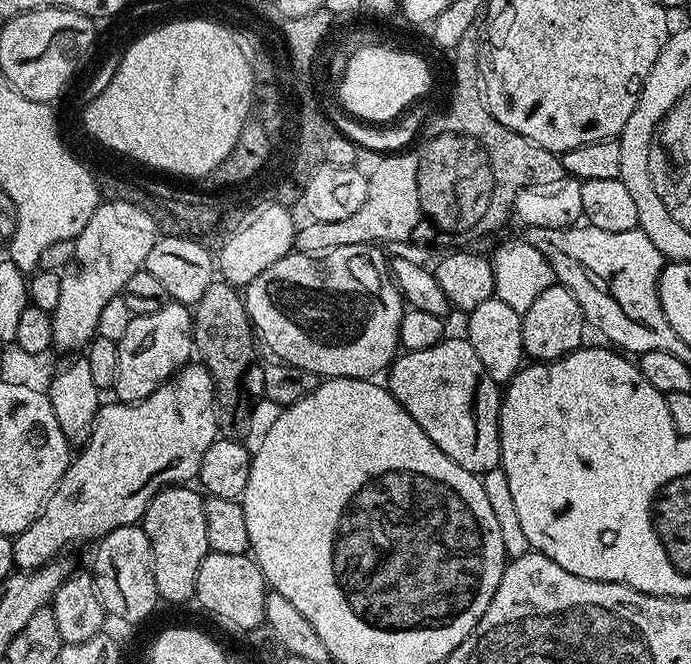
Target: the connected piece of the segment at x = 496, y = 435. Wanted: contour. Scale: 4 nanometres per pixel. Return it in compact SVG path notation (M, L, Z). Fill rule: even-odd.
M466 338L439 340L426 350L397 355L387 369L386 387L426 430L430 442L462 470L483 474L500 467L500 401L501 385L482 378L484 371Z

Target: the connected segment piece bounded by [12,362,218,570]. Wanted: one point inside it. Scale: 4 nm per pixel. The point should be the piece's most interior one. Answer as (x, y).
(137, 449)

